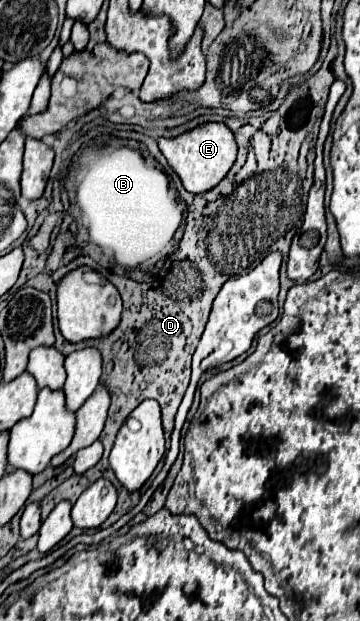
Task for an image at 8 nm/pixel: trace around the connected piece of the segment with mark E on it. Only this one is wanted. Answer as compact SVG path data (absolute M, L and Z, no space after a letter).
M222 122L200 124L176 138L158 138L158 146L172 170L180 176L184 188L192 194L214 188L214 184L218 184L218 180L222 180L226 172L232 168L238 150L232 130Z

